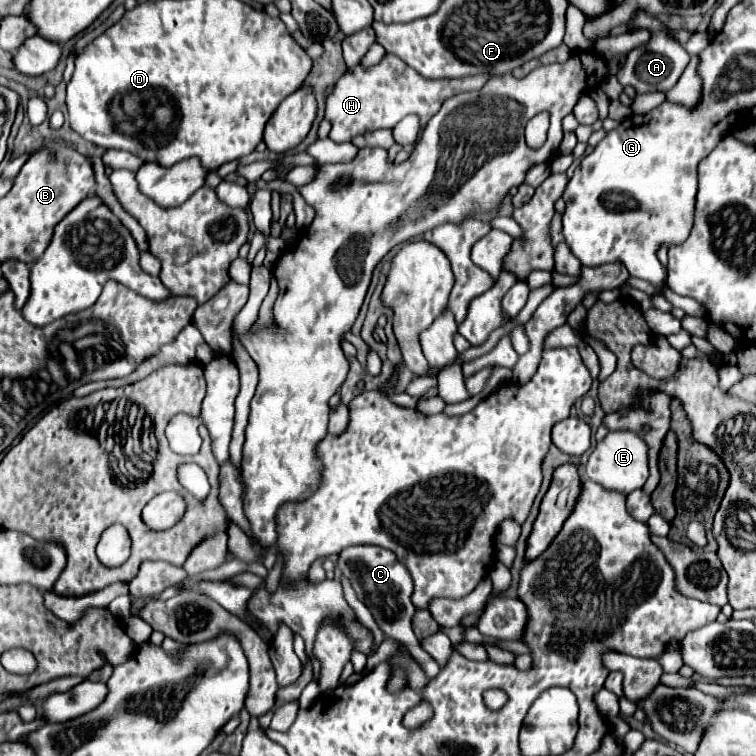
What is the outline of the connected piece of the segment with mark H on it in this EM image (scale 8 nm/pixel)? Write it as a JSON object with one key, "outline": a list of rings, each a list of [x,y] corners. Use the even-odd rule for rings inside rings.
{"outline":[[[384,55],[384,59],[374,67],[356,65],[352,69],[346,69],[346,73],[336,83],[334,93],[326,101],[324,119],[332,123],[330,139],[336,143],[344,143],[368,131],[392,129],[406,115],[420,117],[420,123],[424,127],[424,123],[438,111],[438,103],[442,103],[446,97],[462,93],[462,89],[480,89],[488,79],[490,75],[474,75],[452,81],[428,81],[416,75],[416,71],[412,71],[406,63],[396,59],[396,55]]]}

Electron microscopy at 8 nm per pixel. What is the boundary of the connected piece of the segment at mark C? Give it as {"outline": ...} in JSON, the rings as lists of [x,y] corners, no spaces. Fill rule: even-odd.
{"outline":[[[374,545],[346,547],[340,553],[338,569],[342,571],[342,575],[346,575],[352,581],[352,587],[354,587],[358,599],[372,611],[372,615],[378,621],[384,635],[392,637],[396,641],[402,641],[408,647],[408,651],[414,653],[420,645],[410,627],[410,619],[416,611],[410,601],[412,577],[404,569],[404,565],[396,559],[396,555],[384,547],[374,547]]]}

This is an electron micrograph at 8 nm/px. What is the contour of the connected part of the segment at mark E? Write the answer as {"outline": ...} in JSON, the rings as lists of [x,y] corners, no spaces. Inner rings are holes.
{"outline":[[[610,431],[602,441],[596,443],[594,451],[590,453],[586,475],[602,487],[632,493],[648,479],[648,445],[634,431]]]}

